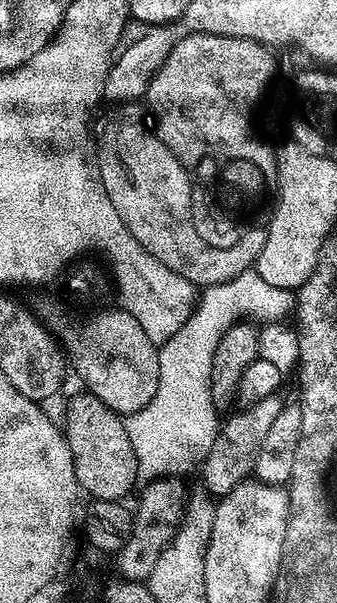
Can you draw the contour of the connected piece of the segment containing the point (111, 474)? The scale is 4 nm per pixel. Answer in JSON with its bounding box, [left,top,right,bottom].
[62,390,138,501]

